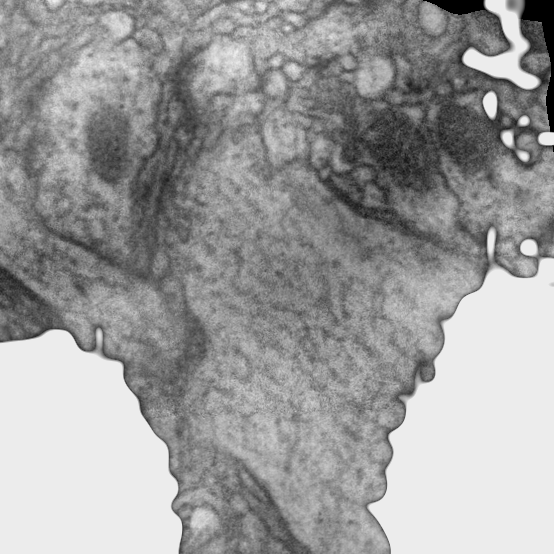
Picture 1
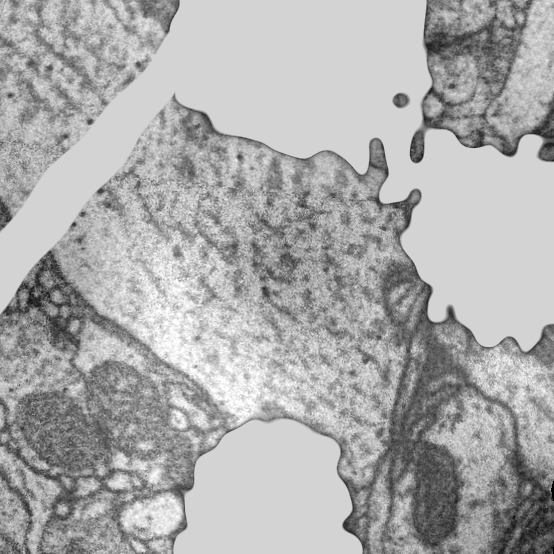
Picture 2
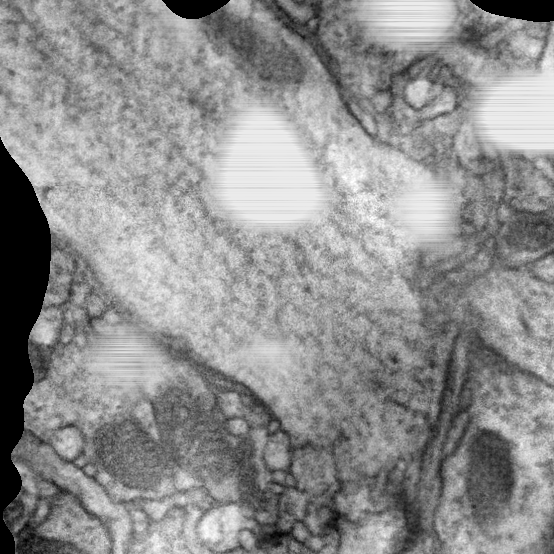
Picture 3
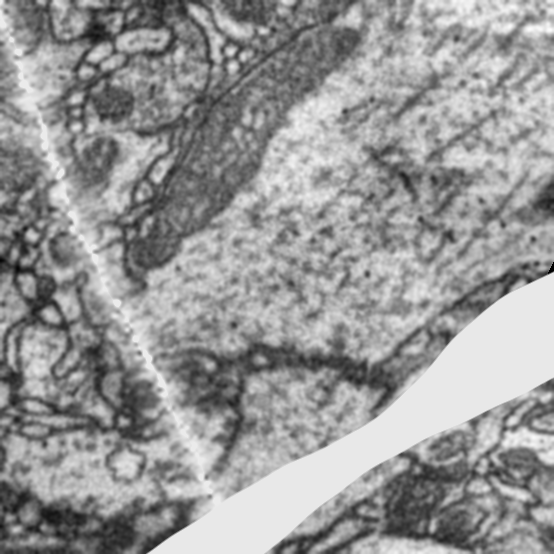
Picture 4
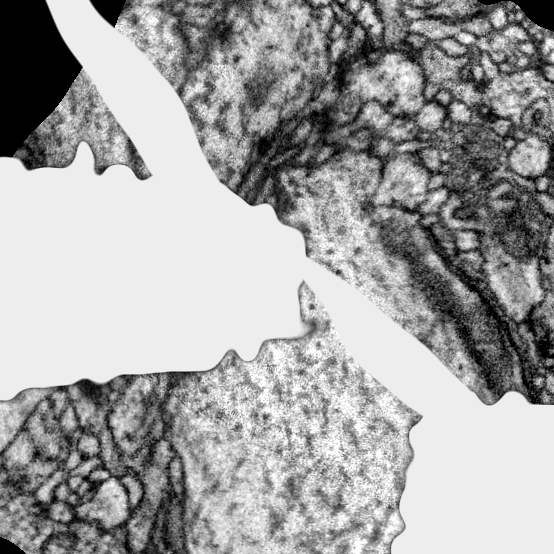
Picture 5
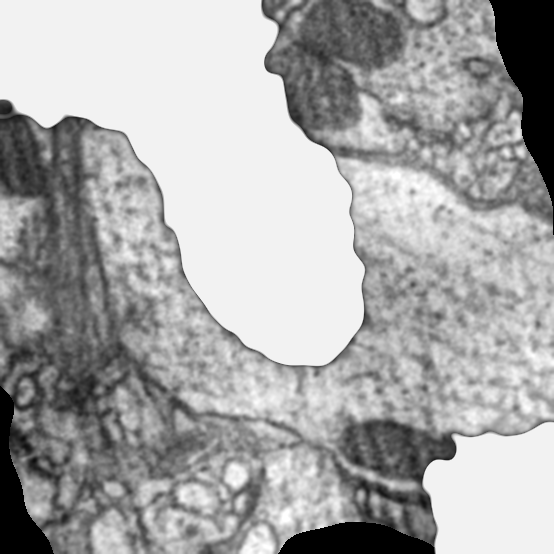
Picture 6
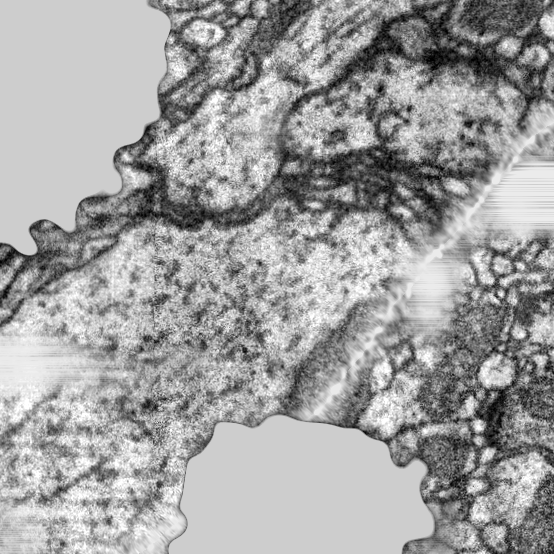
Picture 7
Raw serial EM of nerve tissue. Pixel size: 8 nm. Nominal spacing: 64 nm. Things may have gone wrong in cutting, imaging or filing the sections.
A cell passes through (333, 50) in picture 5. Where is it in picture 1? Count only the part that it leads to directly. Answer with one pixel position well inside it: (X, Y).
(164, 64)

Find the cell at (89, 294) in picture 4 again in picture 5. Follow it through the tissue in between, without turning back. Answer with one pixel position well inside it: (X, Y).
(428, 156)

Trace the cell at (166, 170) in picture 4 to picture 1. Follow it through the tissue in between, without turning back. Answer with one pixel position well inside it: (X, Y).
(373, 198)

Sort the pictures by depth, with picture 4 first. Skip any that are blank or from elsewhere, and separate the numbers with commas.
4, 7, 5, 1, 3, 2, 6

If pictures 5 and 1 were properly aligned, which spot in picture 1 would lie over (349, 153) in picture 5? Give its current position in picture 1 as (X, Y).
(226, 142)

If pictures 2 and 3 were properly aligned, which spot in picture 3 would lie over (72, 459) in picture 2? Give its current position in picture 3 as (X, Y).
(146, 480)

